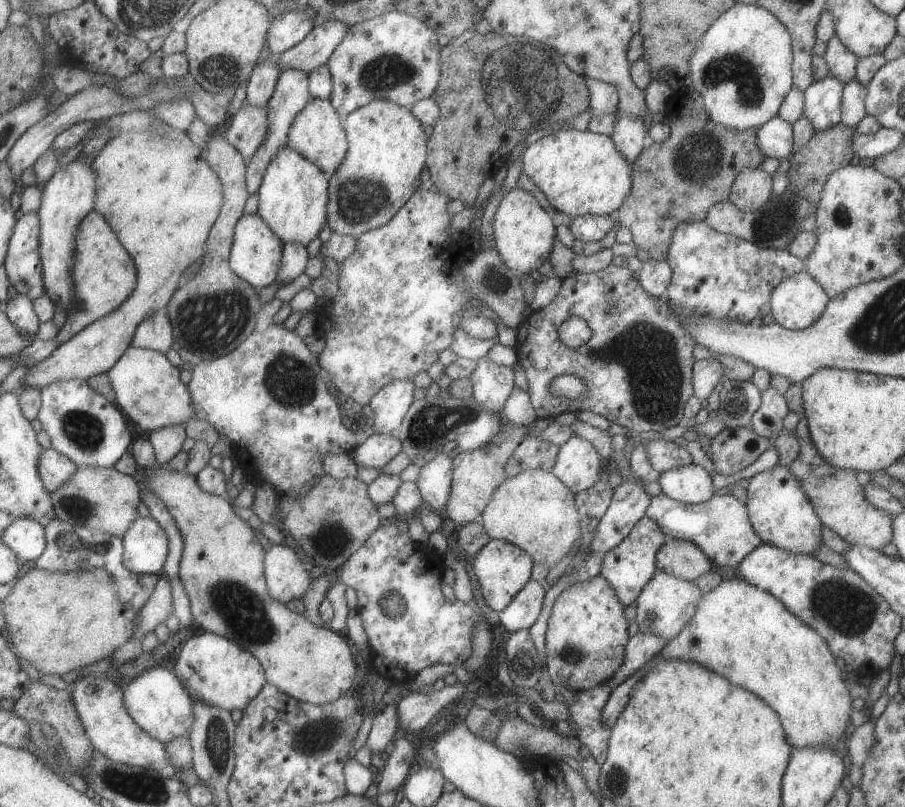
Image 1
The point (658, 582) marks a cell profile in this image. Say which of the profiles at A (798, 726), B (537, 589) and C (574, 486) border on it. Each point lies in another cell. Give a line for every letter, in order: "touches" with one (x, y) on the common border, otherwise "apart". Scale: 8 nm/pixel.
A: touches (688, 620)
B: apart
C: apart

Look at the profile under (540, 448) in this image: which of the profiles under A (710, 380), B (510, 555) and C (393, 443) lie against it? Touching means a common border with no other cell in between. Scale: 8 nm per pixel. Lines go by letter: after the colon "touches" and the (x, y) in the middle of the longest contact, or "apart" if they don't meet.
A: apart
B: apart
C: apart

